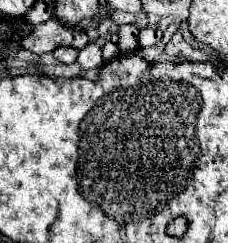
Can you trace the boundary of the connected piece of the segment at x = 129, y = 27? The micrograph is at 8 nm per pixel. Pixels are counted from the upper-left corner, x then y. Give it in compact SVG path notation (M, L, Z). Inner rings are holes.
M123 24L119 26L118 35L118 47L121 54L128 52L134 52L139 49L137 40L139 29L132 24Z

